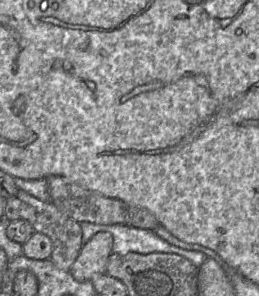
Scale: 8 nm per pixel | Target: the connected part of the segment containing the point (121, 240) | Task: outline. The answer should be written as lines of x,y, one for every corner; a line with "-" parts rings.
89,222
79,223
82,230
82,245
86,244
95,234
107,232
113,238
112,253
150,254
171,253
190,260
199,268
208,258
202,252
181,249
160,238
154,231
139,229
125,225
101,225

